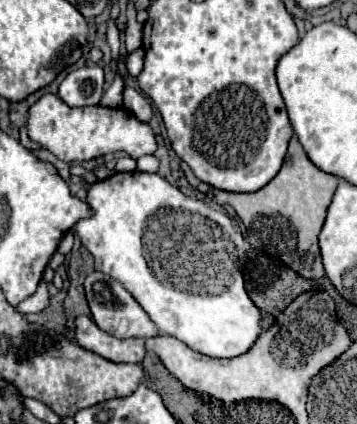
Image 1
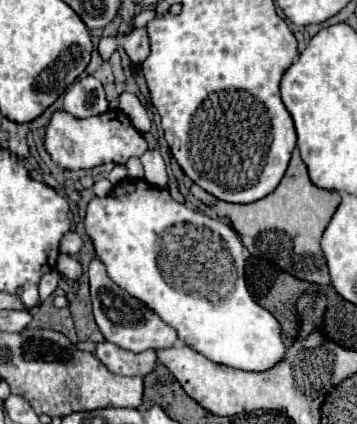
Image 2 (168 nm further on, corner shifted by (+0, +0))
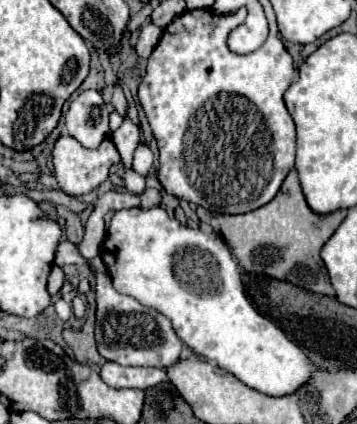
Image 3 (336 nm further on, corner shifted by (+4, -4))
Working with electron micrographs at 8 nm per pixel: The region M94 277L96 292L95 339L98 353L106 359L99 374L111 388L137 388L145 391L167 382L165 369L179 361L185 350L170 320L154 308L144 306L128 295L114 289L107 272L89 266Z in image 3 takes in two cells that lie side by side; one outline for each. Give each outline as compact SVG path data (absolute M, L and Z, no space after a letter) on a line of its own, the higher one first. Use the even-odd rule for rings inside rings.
M89 266L94 277L96 292L95 339L98 353L106 361L118 362L122 366L152 366L167 369L179 361L185 350L176 335L170 320L154 308L144 306L128 295L120 294L114 289L107 272Z
M107 361L99 368L99 374L111 388L137 388L145 391L152 386L167 382L165 369L152 366L122 366Z

